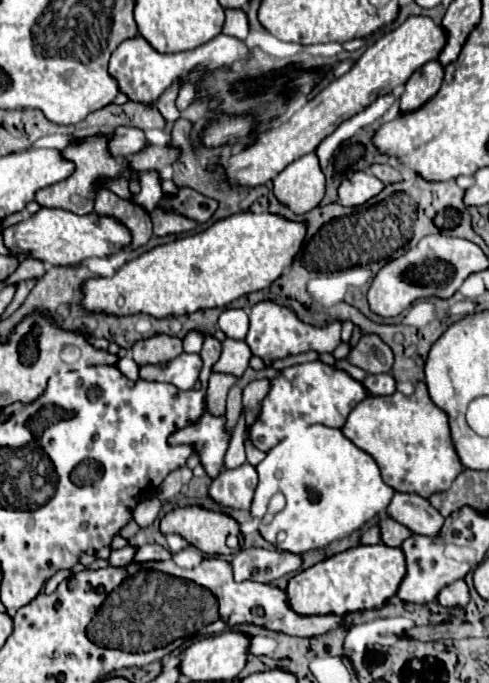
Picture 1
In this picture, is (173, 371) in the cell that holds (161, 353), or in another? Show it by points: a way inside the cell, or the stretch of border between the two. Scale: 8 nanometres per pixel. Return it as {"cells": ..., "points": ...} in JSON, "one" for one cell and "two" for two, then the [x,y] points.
{"cells":"two","points":[[139,367],[145,365],[166,365],[168,364],[168,362],[174,360],[174,358],[180,356],[180,354],[182,354],[183,351]]}

